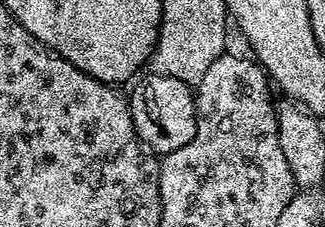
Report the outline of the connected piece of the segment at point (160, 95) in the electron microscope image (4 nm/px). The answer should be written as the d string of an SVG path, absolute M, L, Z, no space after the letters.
M149 73L134 87L128 90L129 110L137 136L154 154L164 155L184 147L195 139L197 126L197 103L195 93L190 86L179 79L171 79L167 75Z

